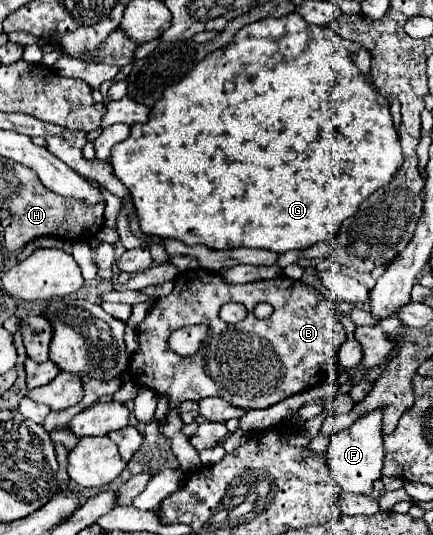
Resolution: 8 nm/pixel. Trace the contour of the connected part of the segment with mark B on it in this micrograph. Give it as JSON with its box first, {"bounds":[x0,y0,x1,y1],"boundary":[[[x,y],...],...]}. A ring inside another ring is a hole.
{"bounds":[129,268,347,474],"boundary":[[[199,268],[199,270],[189,270],[189,272],[177,274],[173,292],[163,296],[161,300],[157,300],[157,304],[147,312],[145,320],[139,324],[137,340],[139,340],[139,350],[131,356],[131,362],[129,362],[131,380],[139,382],[145,388],[151,388],[157,394],[169,396],[171,412],[169,412],[167,420],[161,422],[161,430],[163,430],[163,434],[167,434],[167,438],[171,438],[171,448],[181,464],[181,470],[185,474],[189,474],[189,472],[195,472],[201,466],[201,462],[199,462],[199,452],[195,452],[191,448],[191,444],[187,442],[187,436],[183,436],[183,432],[181,432],[181,418],[177,412],[177,406],[181,402],[201,400],[207,396],[219,396],[219,398],[227,400],[231,406],[243,408],[243,410],[269,408],[297,392],[303,392],[307,388],[321,384],[323,380],[327,380],[327,376],[333,376],[337,372],[337,364],[339,364],[337,352],[339,352],[341,344],[347,340],[347,336],[345,336],[343,324],[337,318],[335,306],[329,300],[321,298],[317,290],[305,286],[299,280],[291,280],[281,274],[275,280],[263,280],[263,282],[251,282],[251,284],[225,284],[217,274]],[[225,302],[243,304],[249,312],[247,318],[237,324],[225,324],[219,318],[219,308]],[[259,302],[267,302],[275,308],[267,320],[257,320],[253,316],[253,308]],[[201,322],[211,326],[211,332],[207,336],[207,346],[203,350],[199,350],[197,354],[193,354],[189,358],[181,358],[169,350],[169,346],[167,346],[169,332],[181,328],[181,326],[187,326],[187,324],[201,324]]]}

